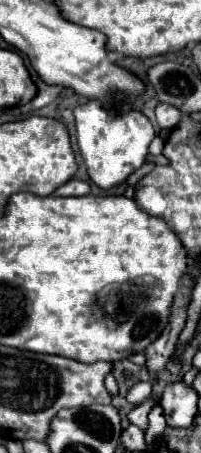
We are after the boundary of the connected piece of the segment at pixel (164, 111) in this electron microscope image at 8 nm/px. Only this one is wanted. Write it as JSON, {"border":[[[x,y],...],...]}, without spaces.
{"border":[[[157,104],[155,118],[157,118],[159,128],[167,130],[167,128],[173,128],[181,120],[181,112],[171,104]]]}

